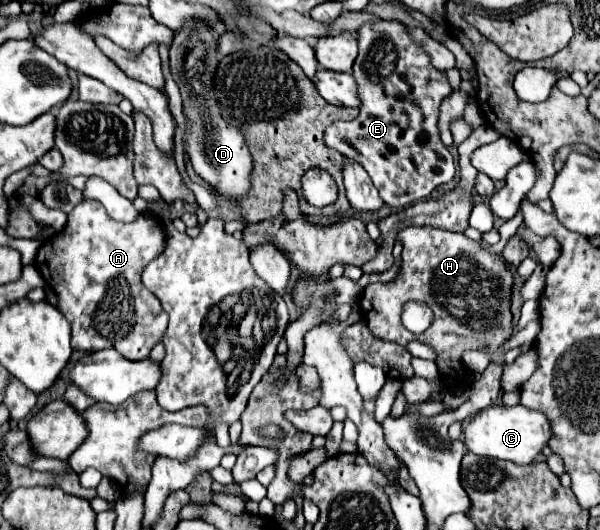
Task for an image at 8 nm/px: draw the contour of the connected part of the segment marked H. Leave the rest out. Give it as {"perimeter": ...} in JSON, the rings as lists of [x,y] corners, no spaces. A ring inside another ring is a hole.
{"perimeter":[[[406,227],[398,233],[398,239],[404,243],[404,265],[402,273],[392,283],[372,283],[364,289],[360,309],[368,321],[370,331],[380,337],[384,335],[386,341],[412,341],[418,339],[426,345],[430,345],[436,353],[436,363],[440,369],[440,375],[456,375],[458,381],[462,381],[462,375],[466,373],[460,357],[466,351],[472,349],[484,349],[490,355],[490,363],[500,363],[504,359],[504,351],[500,351],[500,345],[512,337],[512,313],[510,313],[510,297],[512,297],[512,285],[514,285],[514,273],[508,269],[508,265],[502,261],[500,255],[490,253],[488,249],[480,247],[480,243],[468,239],[464,233],[444,231],[436,227]],[[406,301],[424,301],[434,311],[434,323],[430,329],[426,329],[420,335],[410,333],[406,327],[400,325],[400,309]]]}

